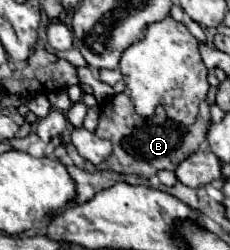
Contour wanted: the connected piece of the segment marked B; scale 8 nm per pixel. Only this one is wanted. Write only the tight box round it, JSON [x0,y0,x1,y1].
[96,92,210,178]

